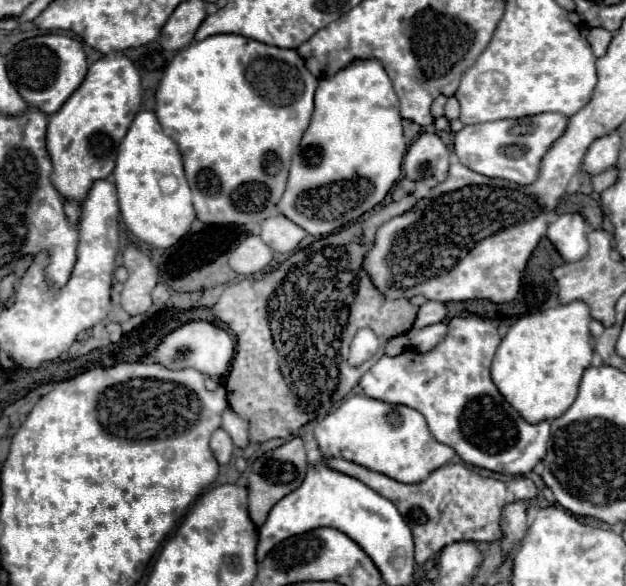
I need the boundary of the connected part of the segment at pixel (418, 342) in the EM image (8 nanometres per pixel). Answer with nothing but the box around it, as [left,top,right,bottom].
[409,322,447,352]

